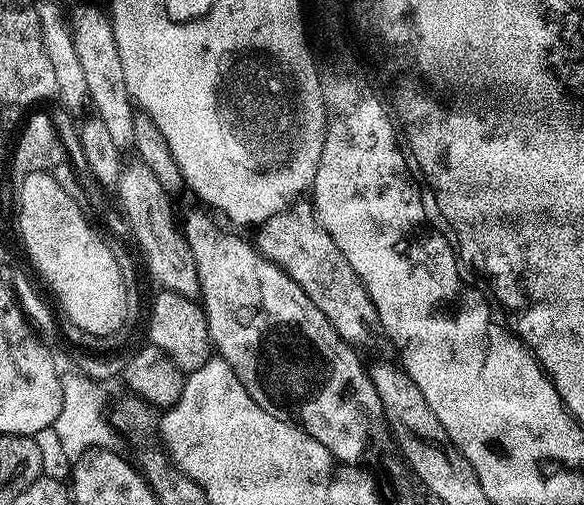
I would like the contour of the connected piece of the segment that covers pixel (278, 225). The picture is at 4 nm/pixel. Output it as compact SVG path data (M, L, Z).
M292 211L273 213L269 220L258 226L259 238L253 244L278 269L291 276L293 283L313 299L313 303L329 319L329 323L353 347L375 345L381 339L381 319L377 307L368 295L363 280L349 267L349 259L337 251L337 243L319 225L314 216L298 217Z

